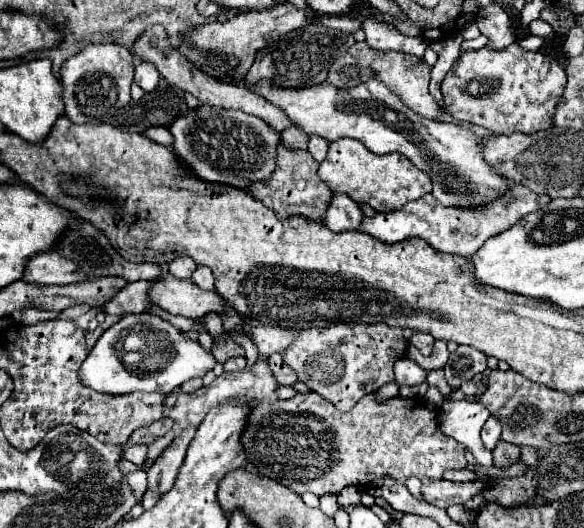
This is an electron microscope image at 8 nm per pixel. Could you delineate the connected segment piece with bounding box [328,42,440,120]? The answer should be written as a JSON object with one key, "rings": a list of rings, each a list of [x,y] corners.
{"rings":[[[360,42],[356,46],[352,46],[346,56],[338,58],[332,64],[332,68],[328,72],[328,82],[332,82],[338,88],[350,88],[350,86],[358,86],[362,82],[376,78],[376,80],[384,82],[396,96],[400,96],[402,102],[410,110],[414,110],[416,114],[420,114],[424,118],[434,120],[434,118],[438,118],[440,106],[428,92],[430,70],[432,68],[424,62],[424,58],[414,58],[412,54],[400,54],[400,52],[380,52],[380,50],[372,50],[370,46],[366,46],[366,42]]]}

